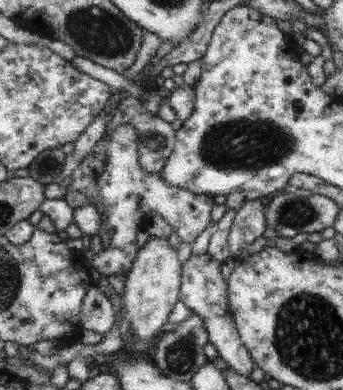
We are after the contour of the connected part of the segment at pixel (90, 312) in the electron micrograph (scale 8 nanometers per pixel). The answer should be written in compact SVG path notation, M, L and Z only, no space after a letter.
M95 285L88 291L82 309L82 326L84 329L107 336L117 322L113 304L104 293L101 285Z

